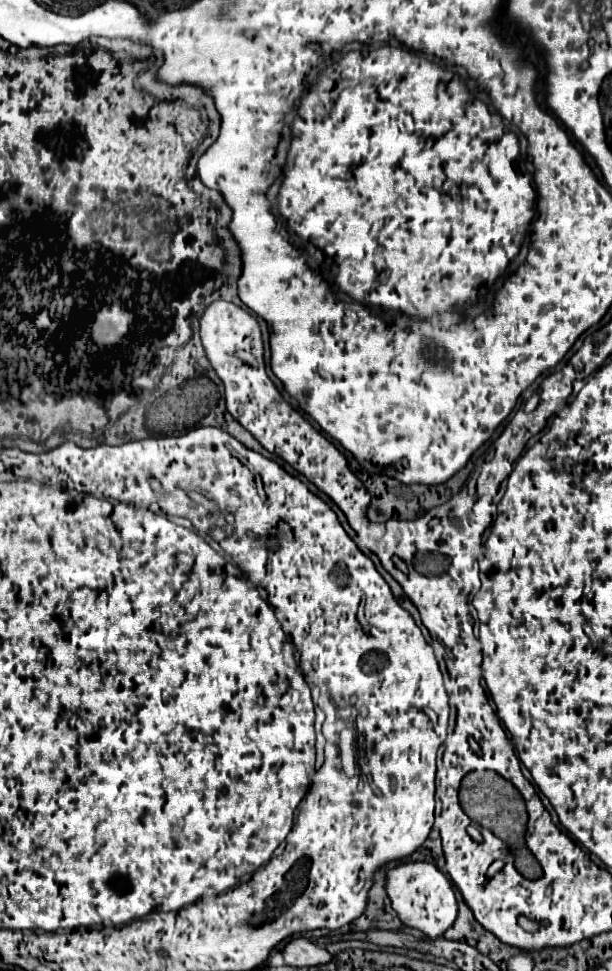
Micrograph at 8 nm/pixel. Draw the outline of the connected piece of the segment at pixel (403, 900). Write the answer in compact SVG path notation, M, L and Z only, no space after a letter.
M405 862L387 874L387 894L403 926L421 930L427 938L441 936L457 916L457 898L449 878L431 862Z

